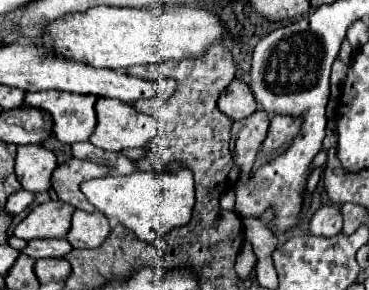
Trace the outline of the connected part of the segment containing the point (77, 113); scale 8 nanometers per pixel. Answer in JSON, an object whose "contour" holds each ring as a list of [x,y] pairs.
{"contour":[[[63,91],[25,95],[25,105],[51,113],[53,135],[67,145],[91,137],[95,129],[95,103],[95,95],[69,95]]]}

